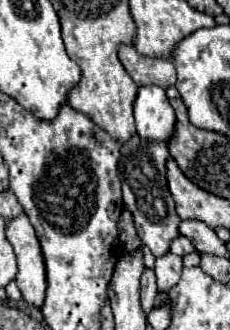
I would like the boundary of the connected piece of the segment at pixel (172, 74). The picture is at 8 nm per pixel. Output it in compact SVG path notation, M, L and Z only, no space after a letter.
M119 46L119 60L139 86L155 84L161 88L169 88L177 82L177 70L173 62L143 56L133 46Z

